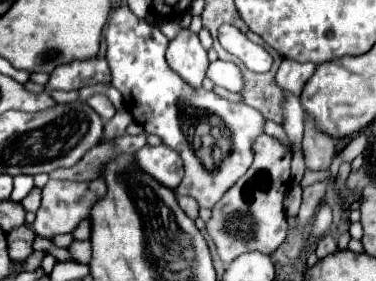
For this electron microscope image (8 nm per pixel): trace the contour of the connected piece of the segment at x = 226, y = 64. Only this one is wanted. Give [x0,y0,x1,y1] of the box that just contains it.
[206,61,244,93]

